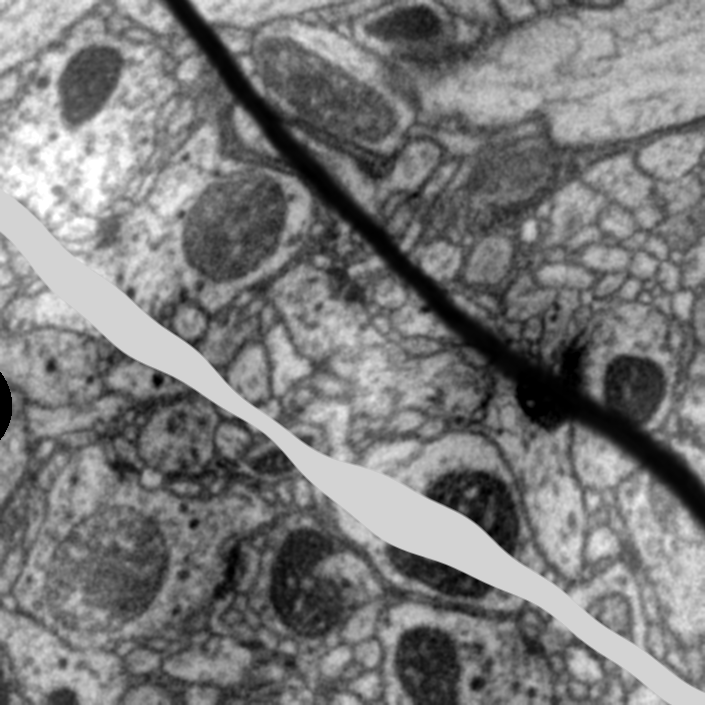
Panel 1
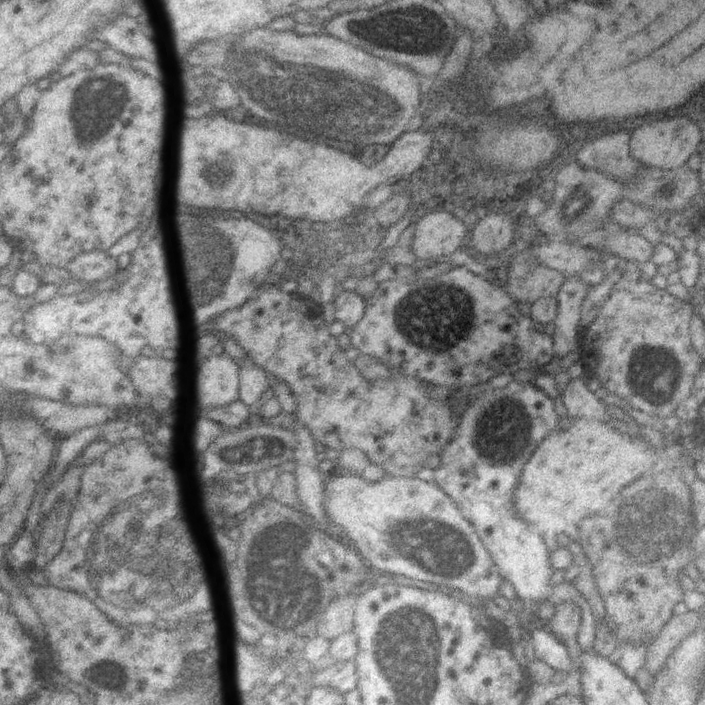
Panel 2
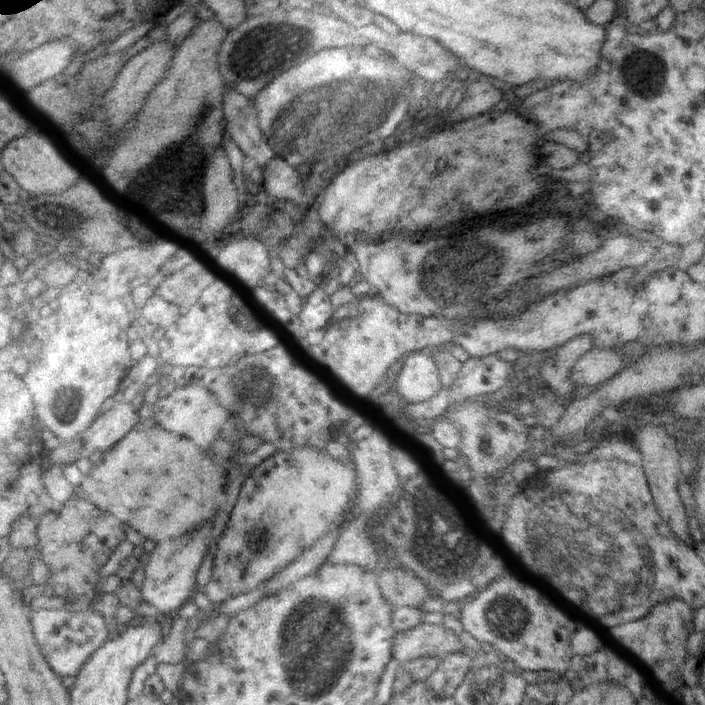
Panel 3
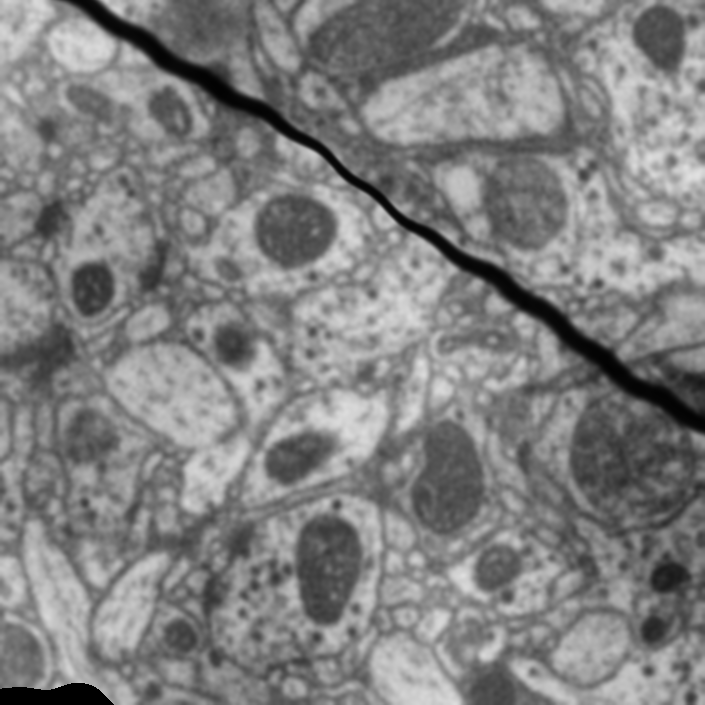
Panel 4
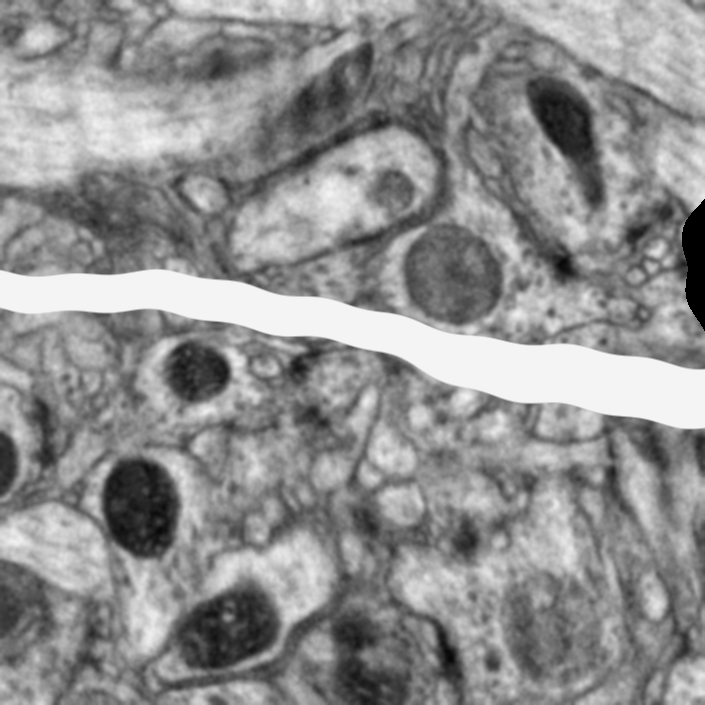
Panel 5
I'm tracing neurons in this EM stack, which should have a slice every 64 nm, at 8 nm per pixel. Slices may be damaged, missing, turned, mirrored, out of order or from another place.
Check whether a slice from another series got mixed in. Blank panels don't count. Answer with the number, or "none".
none

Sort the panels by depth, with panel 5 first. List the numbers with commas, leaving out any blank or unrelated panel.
5, 1, 2, 4, 3

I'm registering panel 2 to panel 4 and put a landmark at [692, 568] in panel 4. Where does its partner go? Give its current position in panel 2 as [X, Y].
[84, 666]

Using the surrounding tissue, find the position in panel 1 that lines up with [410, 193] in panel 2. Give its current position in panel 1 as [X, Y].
[410, 217]

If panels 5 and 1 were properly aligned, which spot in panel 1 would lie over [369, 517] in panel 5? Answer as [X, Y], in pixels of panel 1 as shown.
[271, 459]

